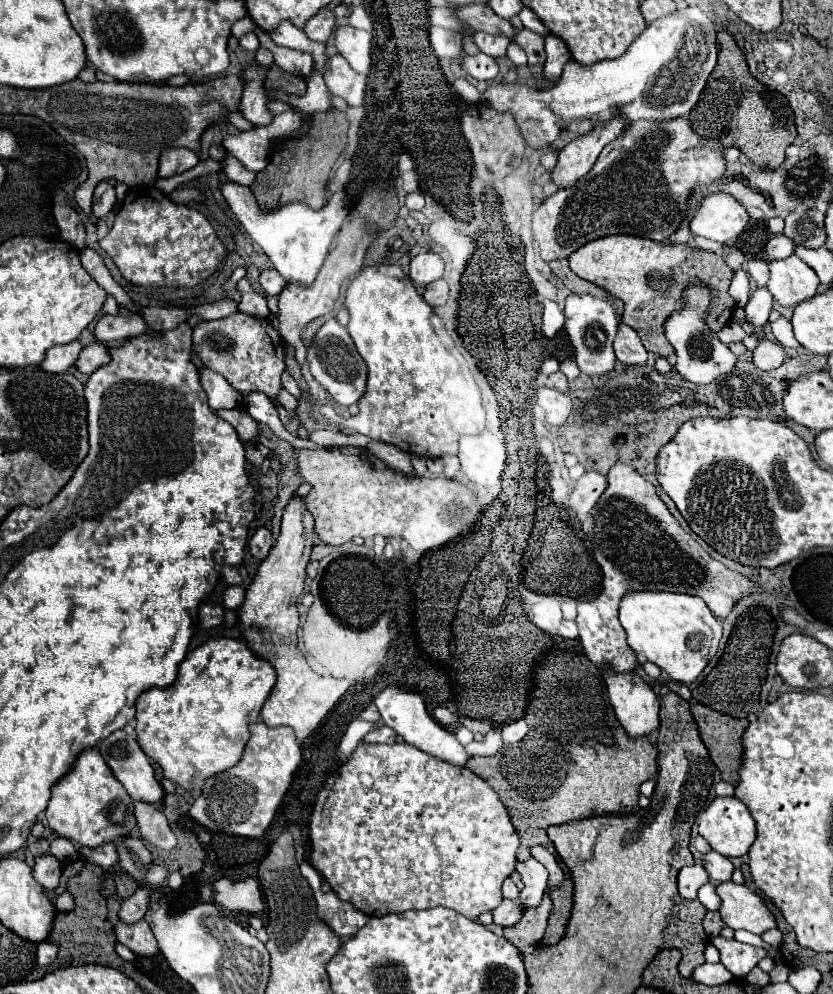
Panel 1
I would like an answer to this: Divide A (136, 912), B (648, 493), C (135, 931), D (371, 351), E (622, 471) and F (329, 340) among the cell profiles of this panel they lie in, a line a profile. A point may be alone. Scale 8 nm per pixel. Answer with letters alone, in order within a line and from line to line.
A
B E
C
D
F

